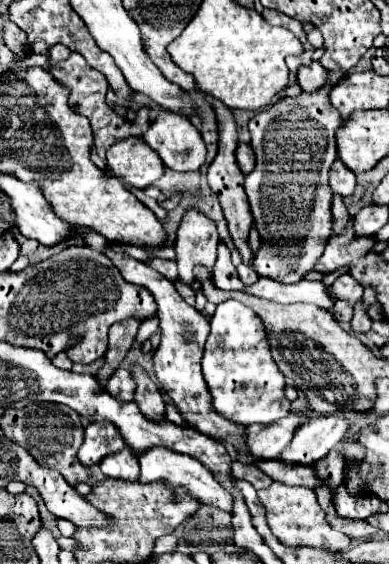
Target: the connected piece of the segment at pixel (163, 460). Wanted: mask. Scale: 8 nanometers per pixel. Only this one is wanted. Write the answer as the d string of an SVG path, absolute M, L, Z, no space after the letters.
M161 446L149 448L149 450L133 450L133 454L137 454L137 460L141 464L141 476L139 482L141 484L149 484L149 482L165 482L169 488L177 488L177 486L185 486L189 490L189 494L193 494L193 498L197 498L201 504L207 506L215 506L221 508L225 512L233 510L233 496L213 478L213 474L201 466L201 462L197 462L195 458L183 456L183 454L173 454L173 450L165 450Z

